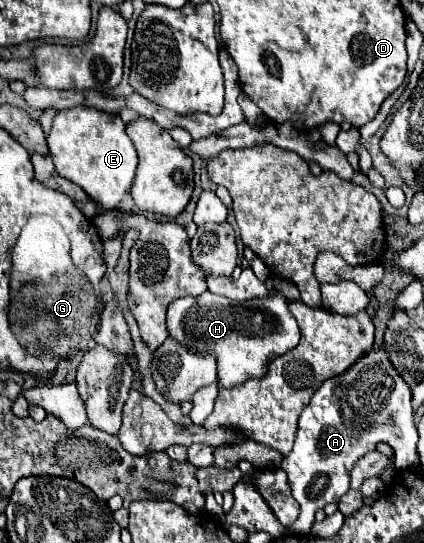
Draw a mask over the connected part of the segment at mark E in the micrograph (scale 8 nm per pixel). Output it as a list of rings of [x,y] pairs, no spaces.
[[[87,106],[59,110],[53,118],[47,146],[57,174],[81,186],[97,204],[101,204],[101,210],[117,208],[129,192],[135,178],[137,152],[117,114],[107,114]]]

